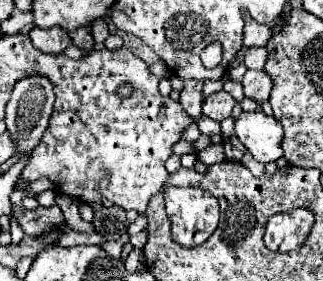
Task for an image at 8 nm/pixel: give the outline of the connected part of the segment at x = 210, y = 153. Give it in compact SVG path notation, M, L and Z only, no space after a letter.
M210 144L208 148L200 150L196 156L198 156L198 160L204 162L206 166L218 164L218 162L224 160L224 144Z

